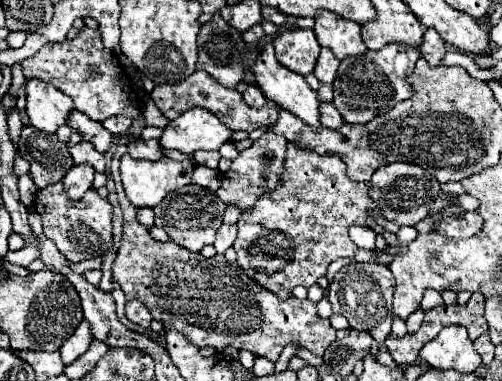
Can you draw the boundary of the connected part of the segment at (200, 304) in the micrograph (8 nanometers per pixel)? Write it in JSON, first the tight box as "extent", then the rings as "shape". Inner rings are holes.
{"extent":[109,155,337,363],"shape":[[[114,155],[109,171],[115,187],[117,187],[117,199],[119,199],[119,207],[123,213],[123,235],[121,235],[121,247],[119,247],[119,253],[113,261],[111,271],[113,271],[113,281],[119,283],[127,301],[139,299],[149,309],[153,319],[161,321],[165,329],[177,329],[177,331],[185,333],[189,337],[189,341],[193,341],[197,347],[213,347],[217,351],[223,351],[227,347],[247,349],[253,355],[265,357],[273,363],[279,359],[283,347],[289,343],[301,345],[315,355],[325,353],[325,349],[335,341],[337,331],[331,327],[329,319],[319,317],[313,301],[309,301],[309,299],[301,301],[295,297],[289,297],[283,301],[249,277],[245,283],[243,269],[237,263],[227,263],[227,259],[223,255],[215,255],[215,257],[205,259],[203,255],[191,253],[173,241],[169,241],[169,243],[155,241],[149,235],[147,227],[143,227],[135,219],[135,207],[129,203],[129,199],[123,193],[119,166],[119,159]]]}

